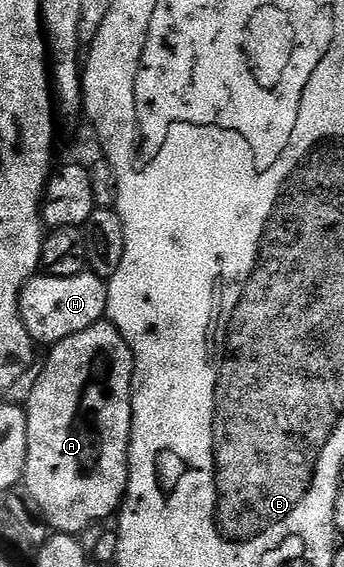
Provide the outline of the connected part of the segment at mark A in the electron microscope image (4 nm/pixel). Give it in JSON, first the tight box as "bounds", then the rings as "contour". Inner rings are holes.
{"bounds":[23,319,135,535],"contour":[[[106,319],[93,327],[85,327],[85,331],[77,331],[77,335],[69,335],[69,339],[61,339],[61,343],[50,346],[48,353],[51,354],[48,355],[47,362],[39,369],[37,387],[33,387],[33,395],[29,395],[25,406],[29,423],[29,451],[23,481],[42,511],[44,521],[54,532],[79,535],[82,534],[82,529],[87,529],[106,517],[114,518],[123,504],[123,498],[127,496],[127,452],[131,446],[131,377],[135,373],[135,360],[117,327]]]}

